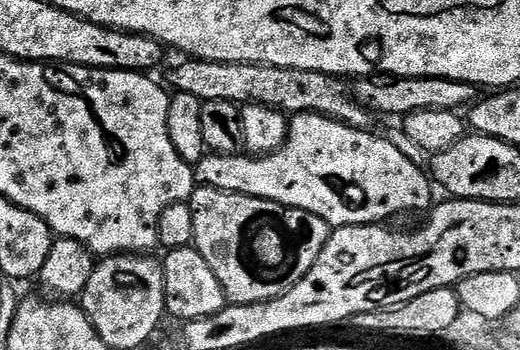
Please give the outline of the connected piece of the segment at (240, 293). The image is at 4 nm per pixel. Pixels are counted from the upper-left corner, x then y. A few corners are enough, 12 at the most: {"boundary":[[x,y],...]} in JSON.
{"boundary":[[197,185],[196,251],[238,306],[290,292],[322,216]]}

